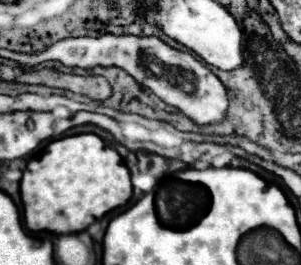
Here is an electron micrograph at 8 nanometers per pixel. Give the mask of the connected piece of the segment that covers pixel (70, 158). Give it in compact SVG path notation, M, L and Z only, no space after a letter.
M93 133L69 135L63 139L51 141L41 153L37 153L35 159L29 159L27 169L23 171L23 179L21 179L21 201L25 209L23 213L25 225L33 233L37 231L51 231L55 235L81 233L93 221L101 219L111 209L125 205L131 199L131 193L133 193L131 173L125 161L113 147L105 145L105 141Z

